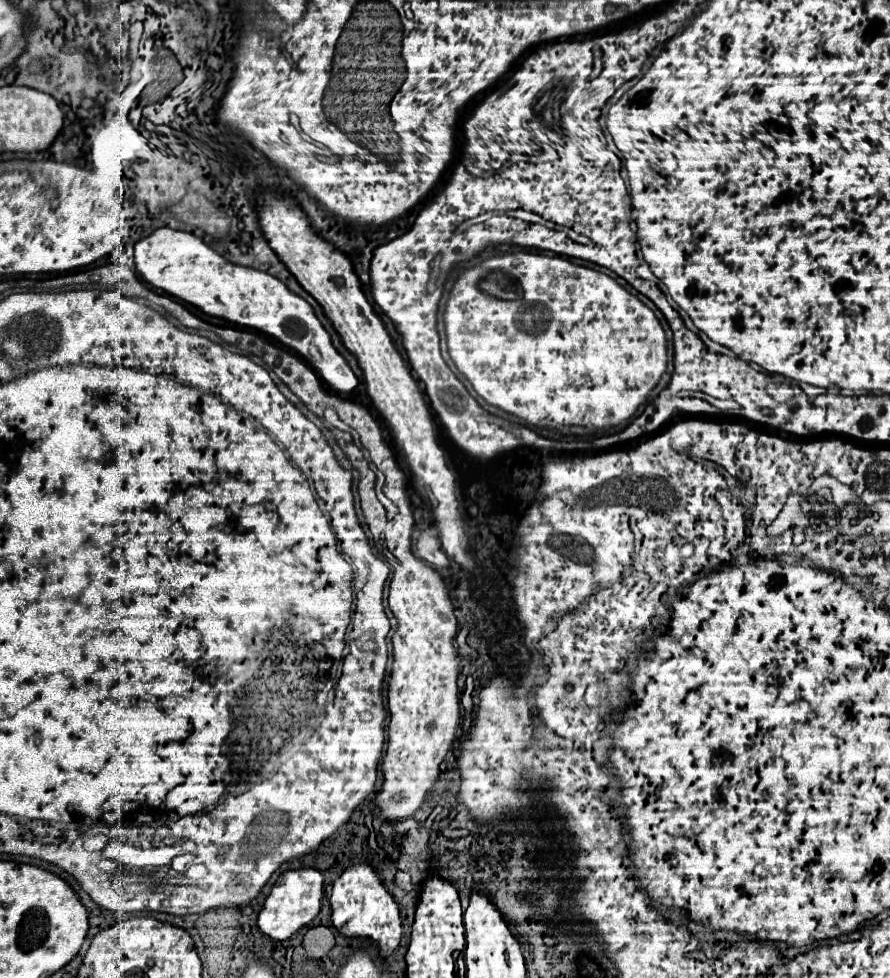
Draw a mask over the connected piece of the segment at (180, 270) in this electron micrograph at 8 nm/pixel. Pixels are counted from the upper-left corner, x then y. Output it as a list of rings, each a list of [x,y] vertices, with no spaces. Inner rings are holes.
[[[160,227],[148,237],[140,239],[134,245],[134,259],[136,271],[150,285],[200,307],[212,317],[222,317],[226,321],[272,335],[280,343],[298,351],[338,393],[350,393],[358,385],[354,371],[334,349],[330,335],[318,321],[314,309],[302,297],[290,291],[278,277],[252,267],[228,263],[206,247],[206,243],[202,243],[202,239],[196,235],[170,227]]]

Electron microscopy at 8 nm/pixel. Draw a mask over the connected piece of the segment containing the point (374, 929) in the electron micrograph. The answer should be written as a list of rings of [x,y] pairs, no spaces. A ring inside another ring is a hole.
[[[356,863],[344,869],[344,873],[334,881],[332,897],[332,925],[346,937],[370,937],[380,945],[380,955],[390,955],[402,937],[400,909],[394,901],[392,893],[384,887],[380,875],[372,867],[372,863]]]

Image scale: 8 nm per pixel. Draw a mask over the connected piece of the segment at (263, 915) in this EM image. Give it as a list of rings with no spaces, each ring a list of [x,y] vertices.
[[[300,867],[300,869],[284,871],[274,883],[270,895],[266,897],[264,909],[258,915],[260,931],[272,937],[274,941],[290,939],[300,927],[308,925],[318,915],[320,901],[322,901],[322,889],[324,889],[324,877],[322,877],[322,871],[318,869]]]

